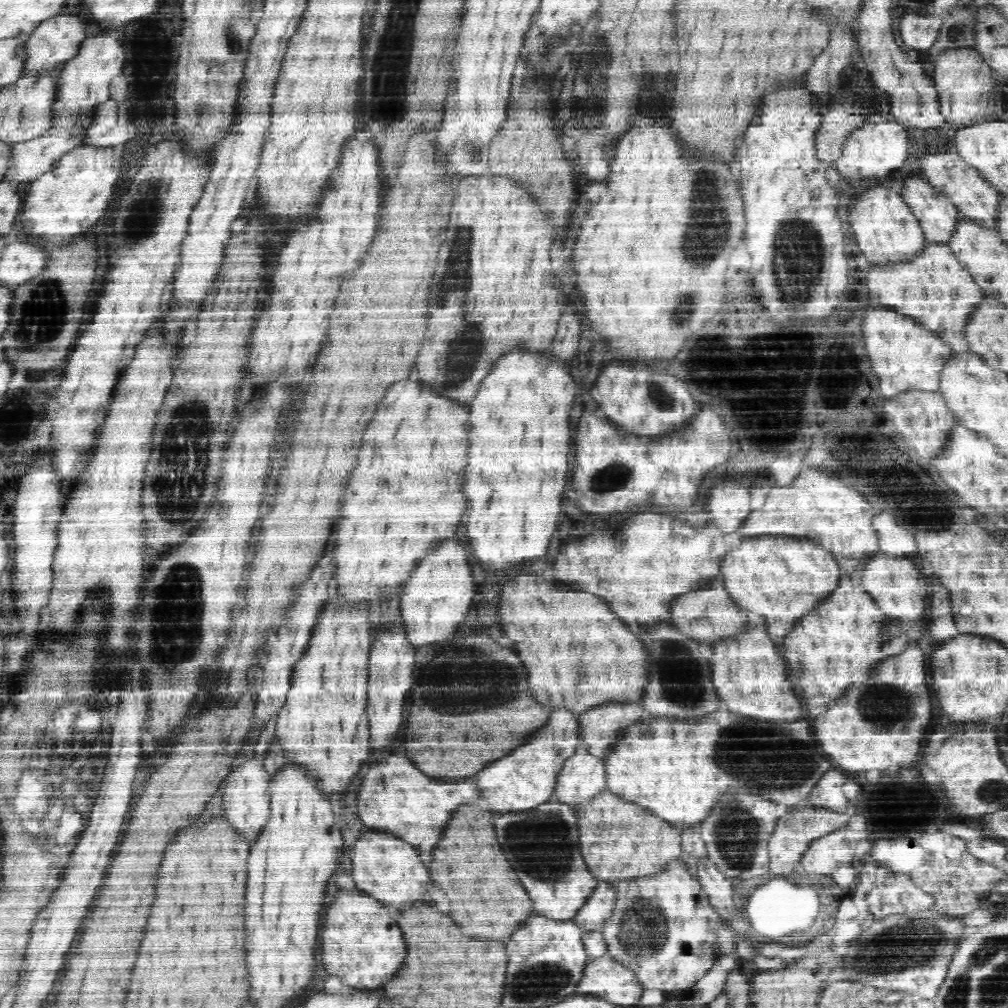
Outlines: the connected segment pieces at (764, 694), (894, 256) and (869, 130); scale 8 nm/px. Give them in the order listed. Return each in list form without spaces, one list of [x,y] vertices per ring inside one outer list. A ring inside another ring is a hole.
[[[761,627],[750,628],[746,633],[711,646],[708,654],[713,668],[715,687],[725,708],[744,716],[754,716],[754,718],[764,718],[764,720],[792,722],[792,720],[797,721],[798,718],[802,718],[804,710],[802,710],[800,698],[796,696],[792,688],[793,684],[787,672],[787,662],[785,657],[780,656],[777,644],[772,642],[768,631]]]
[[[889,184],[872,188],[862,195],[854,206],[849,206],[847,216],[868,262],[884,265],[908,264],[922,256],[927,248],[927,238],[919,218],[916,218],[904,197],[894,192]]]
[[[876,117],[874,121],[868,121],[866,126],[855,130],[848,137],[840,158],[834,161],[834,173],[835,176],[842,176],[852,186],[858,186],[858,184],[864,184],[864,182],[868,182],[868,184],[869,182],[876,182],[878,178],[880,178],[881,182],[882,180],[889,181],[890,176],[888,174],[892,174],[894,170],[902,168],[904,162],[908,160],[908,150],[910,150],[910,146],[908,146],[908,132],[906,128],[890,117]]]

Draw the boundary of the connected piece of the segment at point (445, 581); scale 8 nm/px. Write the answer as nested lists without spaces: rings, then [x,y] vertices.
[[[448,540],[444,546],[438,546],[424,557],[424,562],[415,568],[416,574],[404,586],[404,596],[400,596],[400,610],[402,610],[402,624],[404,638],[412,649],[422,646],[432,646],[440,642],[448,642],[458,632],[456,628],[466,620],[474,598],[472,574],[464,556],[464,548]]]

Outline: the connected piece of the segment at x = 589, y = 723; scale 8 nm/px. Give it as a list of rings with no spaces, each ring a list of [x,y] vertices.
[[[602,706],[578,714],[582,738],[592,756],[604,758],[623,740],[622,731],[644,720],[643,706]]]

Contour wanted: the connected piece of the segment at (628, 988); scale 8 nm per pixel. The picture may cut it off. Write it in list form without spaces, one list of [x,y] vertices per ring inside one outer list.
[[[610,956],[588,964],[579,984],[580,994],[602,994],[608,1002],[622,1006],[640,1006],[644,985],[631,967]]]

